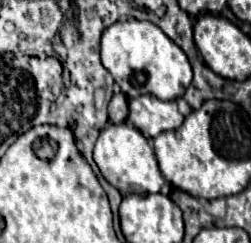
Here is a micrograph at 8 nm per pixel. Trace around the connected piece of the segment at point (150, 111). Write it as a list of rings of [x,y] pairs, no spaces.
[[[140,95],[130,99],[128,123],[132,123],[146,139],[154,139],[158,133],[176,129],[184,121],[176,101],[160,101],[154,95]]]

